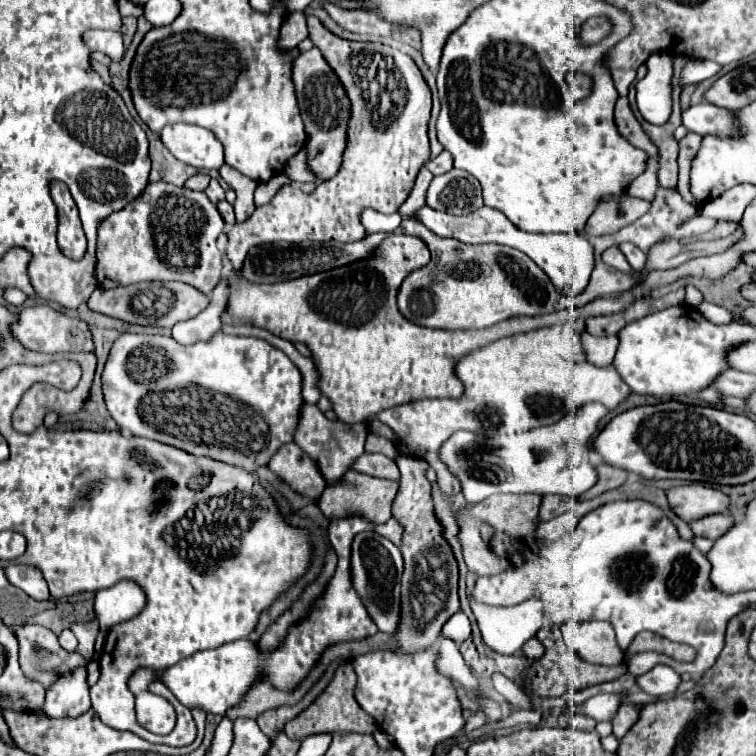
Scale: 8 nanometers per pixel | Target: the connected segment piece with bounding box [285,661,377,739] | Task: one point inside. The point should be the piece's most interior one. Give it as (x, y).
(335, 710)

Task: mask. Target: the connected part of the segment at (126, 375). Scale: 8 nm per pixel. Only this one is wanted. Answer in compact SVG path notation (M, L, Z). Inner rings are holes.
M123 333L113 343L103 375L103 397L107 409L121 431L131 435L155 439L181 447L193 455L207 455L225 463L245 467L247 471L257 471L261 465L269 463L271 455L285 443L293 441L301 399L301 373L289 361L289 357L255 337L233 337L225 333L215 333L207 343L179 345L171 337L163 335L131 335ZM155 347L161 349L167 357L167 373L159 379L143 379L141 363L137 361L135 349ZM153 395L161 397L161 405L155 407Z

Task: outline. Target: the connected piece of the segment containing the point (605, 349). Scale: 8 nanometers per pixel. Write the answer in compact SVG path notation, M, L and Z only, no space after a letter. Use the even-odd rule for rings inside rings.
M581 331L581 345L585 351L585 357L589 363L597 365L597 367L607 367L611 365L619 339L617 335L611 337L593 337L587 331Z

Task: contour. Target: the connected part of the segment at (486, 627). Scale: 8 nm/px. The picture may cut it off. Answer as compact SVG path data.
M469 572L466 580L466 592L469 603L471 603L471 609L473 609L473 615L477 619L477 625L479 625L483 641L485 641L487 647L491 647L493 651L497 651L501 655L513 655L515 651L519 651L525 645L525 641L529 641L531 637L535 637L537 629L541 627L541 617L543 617L543 613L541 613L541 601L539 599L531 599L531 601L523 601L523 603L513 605L513 607L483 605L483 603L475 601L472 595L475 579L477 579L477 575Z

